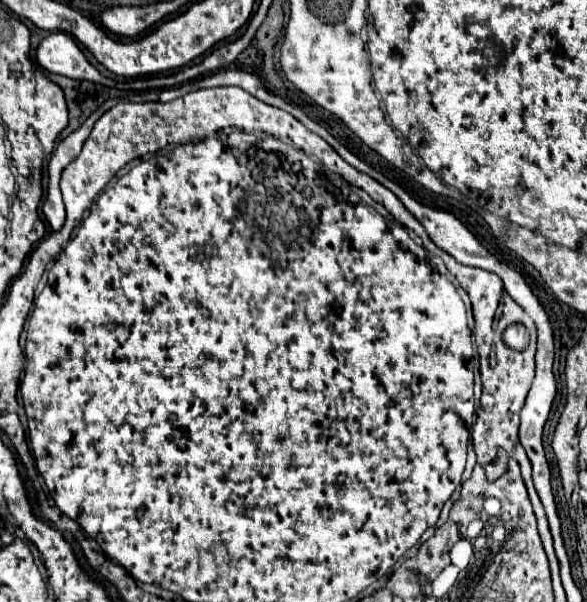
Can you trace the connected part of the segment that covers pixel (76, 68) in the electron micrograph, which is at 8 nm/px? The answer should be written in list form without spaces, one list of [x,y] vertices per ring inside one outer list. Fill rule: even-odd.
[[[50,33],[48,37],[44,37],[36,49],[36,61],[40,63],[42,69],[50,73],[116,87],[114,79],[100,75],[100,71],[86,61],[76,41],[72,37],[66,37],[66,33]]]

